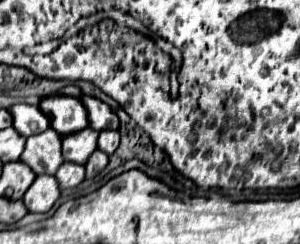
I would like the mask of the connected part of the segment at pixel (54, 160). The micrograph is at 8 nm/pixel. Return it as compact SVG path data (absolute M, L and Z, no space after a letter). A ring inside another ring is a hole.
M48 128L42 134L26 138L26 148L20 160L26 162L34 170L34 174L54 174L64 162L60 150L60 134Z

